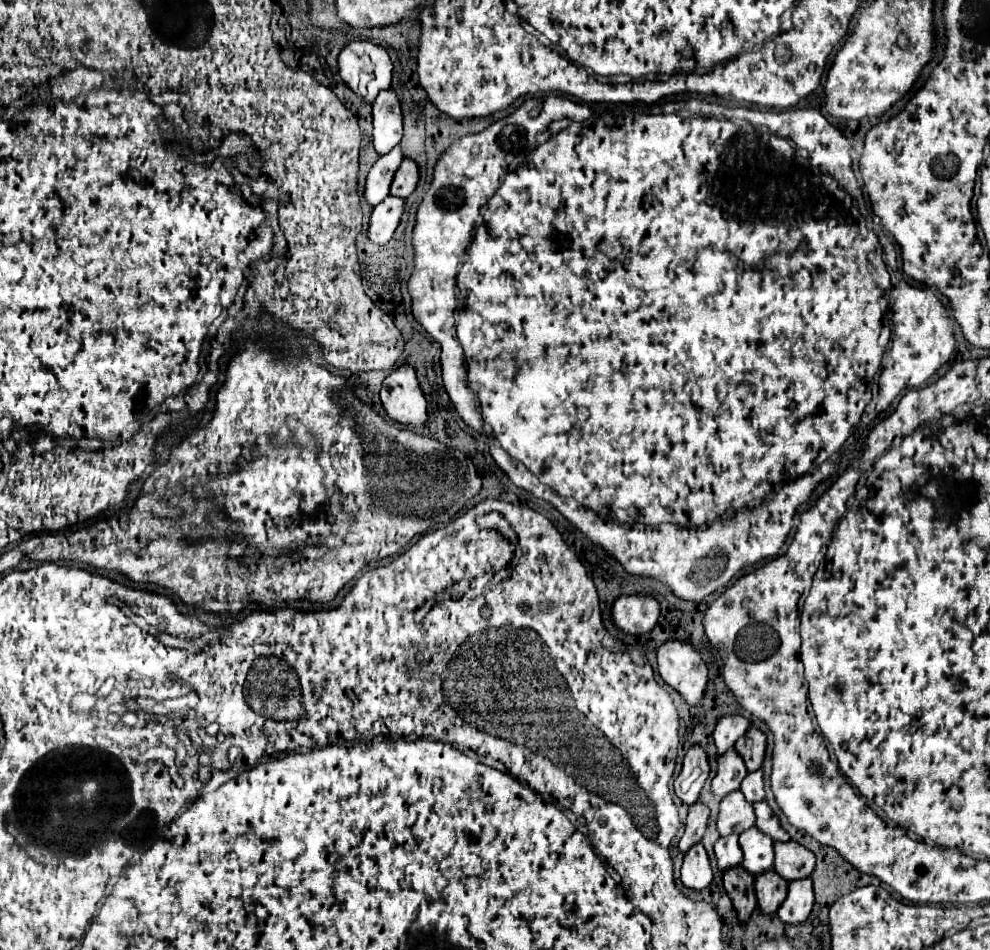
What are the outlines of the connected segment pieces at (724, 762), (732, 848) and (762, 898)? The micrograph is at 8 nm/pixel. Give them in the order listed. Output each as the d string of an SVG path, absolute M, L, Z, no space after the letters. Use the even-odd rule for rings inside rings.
M731 748L723 756L719 756L719 768L717 768L717 776L711 780L711 792L717 798L723 798L725 794L739 790L745 776L747 776L747 768L743 760Z
M731 834L727 838L719 838L715 842L715 856L717 856L717 868L721 872L733 868L733 866L741 866L741 846L737 842L737 834Z
M777 872L755 876L755 896L763 914L775 914L787 894L787 882Z

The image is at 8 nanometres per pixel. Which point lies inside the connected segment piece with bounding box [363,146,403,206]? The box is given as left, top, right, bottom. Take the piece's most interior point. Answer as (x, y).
(379, 178)

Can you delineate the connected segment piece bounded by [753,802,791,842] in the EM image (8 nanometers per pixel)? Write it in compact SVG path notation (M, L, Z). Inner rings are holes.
M757 802L753 808L755 808L755 816L757 816L757 828L763 834L771 836L775 842L791 840L791 836L781 828L777 816L773 814L773 810L771 810L771 806L767 802Z

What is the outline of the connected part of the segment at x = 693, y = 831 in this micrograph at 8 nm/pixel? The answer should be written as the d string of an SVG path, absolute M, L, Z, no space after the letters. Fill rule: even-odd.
M695 802L689 808L689 816L687 816L687 822L685 822L685 832L679 840L681 854L685 854L689 850L689 846L695 846L697 842L701 842L701 838L707 832L707 824L709 824L709 808L701 802Z

